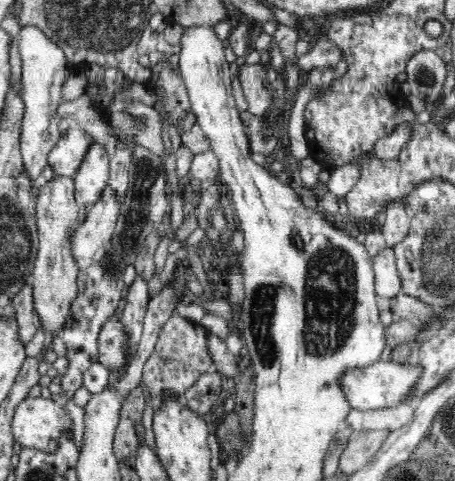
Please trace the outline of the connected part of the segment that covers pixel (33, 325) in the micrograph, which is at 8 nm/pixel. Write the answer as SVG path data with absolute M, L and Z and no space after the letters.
M32 282L26 283L20 292L12 299L11 305L15 308L15 319L18 321L18 335L20 341L27 344L37 331L37 315L34 314L34 297Z

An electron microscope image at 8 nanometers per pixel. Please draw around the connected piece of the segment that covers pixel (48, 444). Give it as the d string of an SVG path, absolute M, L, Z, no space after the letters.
M26 398L18 404L15 411L12 418L13 438L20 442L23 448L35 448L46 453L53 453L57 449L58 438L73 431L72 418L60 398Z

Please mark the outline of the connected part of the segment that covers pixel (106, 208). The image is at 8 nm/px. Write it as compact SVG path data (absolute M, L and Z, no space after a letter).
M106 186L101 197L88 207L85 220L79 223L71 238L71 252L80 269L96 259L112 238L121 205L115 192Z

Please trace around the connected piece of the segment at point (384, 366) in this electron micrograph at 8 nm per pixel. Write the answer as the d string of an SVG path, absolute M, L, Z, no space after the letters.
M380 360L366 368L354 368L346 372L340 380L340 389L352 409L379 410L408 402L411 398L410 392L418 384L420 376L422 376L422 367L410 367L392 360L388 362Z

